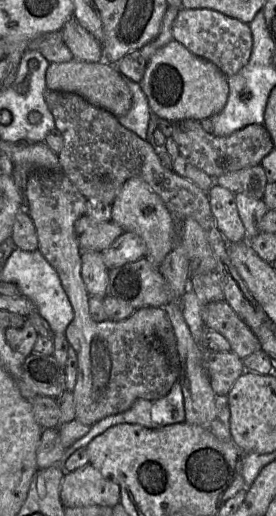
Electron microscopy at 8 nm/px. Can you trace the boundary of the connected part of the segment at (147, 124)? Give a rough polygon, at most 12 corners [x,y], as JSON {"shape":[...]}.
{"shape":[[125,79],[132,92],[132,107],[120,123],[142,139],[151,138],[147,98],[139,83]]}

